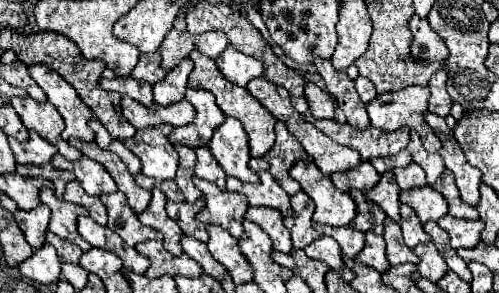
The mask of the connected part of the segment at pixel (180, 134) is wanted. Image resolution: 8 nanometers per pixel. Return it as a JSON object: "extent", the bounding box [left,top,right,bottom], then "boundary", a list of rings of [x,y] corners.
{"extent":[169,89,225,147],"boundary":[[[187,89],[185,99],[195,107],[195,121],[185,127],[175,127],[169,135],[171,143],[185,143],[187,147],[205,147],[217,125],[225,121],[223,111],[217,107],[213,93],[205,89]]]}

